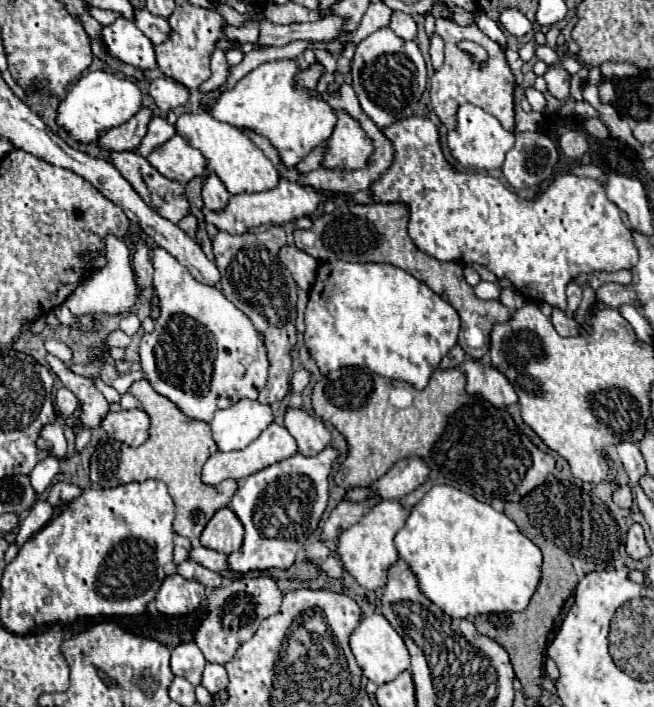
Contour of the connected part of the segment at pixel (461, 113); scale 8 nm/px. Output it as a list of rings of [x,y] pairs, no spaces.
[[[461,104],[457,108],[457,128],[447,132],[447,146],[451,150],[451,156],[463,166],[463,168],[475,168],[475,170],[495,170],[501,168],[507,150],[515,144],[515,134],[507,132],[495,116],[487,114],[479,106],[473,104]]]

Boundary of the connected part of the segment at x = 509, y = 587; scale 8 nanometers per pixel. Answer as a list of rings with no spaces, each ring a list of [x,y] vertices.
[[[433,486],[425,498],[411,508],[405,526],[395,536],[395,548],[413,570],[419,590],[451,618],[473,618],[489,612],[521,612],[527,608],[541,580],[541,550],[519,532],[515,522],[503,512],[493,510],[491,504],[479,502],[453,486]]]

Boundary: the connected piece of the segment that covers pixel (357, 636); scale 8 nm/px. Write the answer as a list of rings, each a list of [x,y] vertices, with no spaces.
[[[377,612],[371,616],[365,616],[361,620],[359,628],[351,634],[351,650],[357,658],[357,664],[363,670],[363,674],[377,686],[395,680],[401,672],[409,670],[409,666],[411,666],[411,656],[409,656],[409,650],[407,650],[403,638],[393,630],[393,626],[387,622],[387,618]]]

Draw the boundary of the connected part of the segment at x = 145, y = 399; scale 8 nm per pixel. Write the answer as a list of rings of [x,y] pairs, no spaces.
[[[145,378],[133,382],[129,392],[139,400],[141,408],[151,418],[151,436],[139,448],[131,448],[111,438],[99,442],[91,458],[91,482],[103,488],[113,488],[125,482],[143,482],[147,478],[163,480],[175,502],[175,532],[179,536],[199,538],[211,516],[229,506],[231,496],[237,490],[237,482],[227,479],[216,486],[201,482],[201,466],[211,454],[217,452],[209,424],[187,418],[169,398],[157,394]]]

